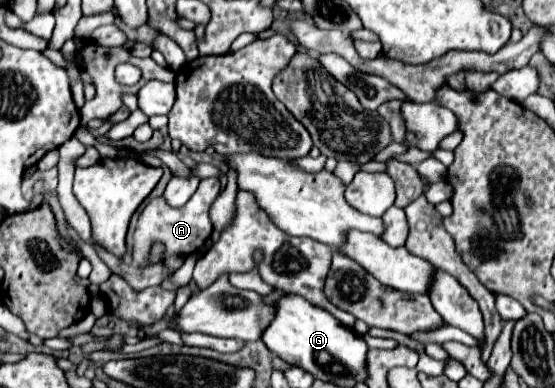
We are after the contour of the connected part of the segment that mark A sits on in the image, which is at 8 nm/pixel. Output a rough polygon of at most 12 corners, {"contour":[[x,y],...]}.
{"contour":[[204,178],[194,196],[172,208],[164,196],[146,204],[132,244],[138,268],[192,256],[212,234],[210,206],[218,178]]}

